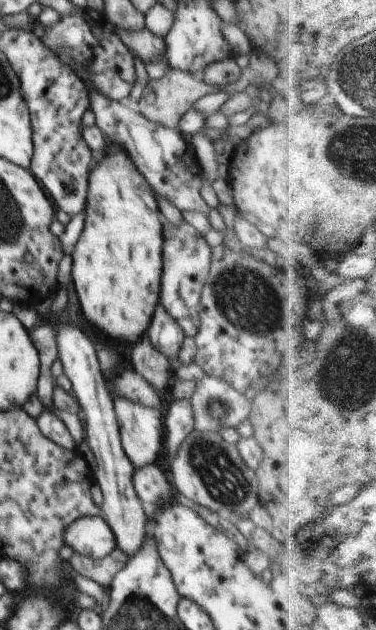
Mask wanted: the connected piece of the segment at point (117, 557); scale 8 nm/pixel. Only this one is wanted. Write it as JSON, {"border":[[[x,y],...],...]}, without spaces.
{"border":[[[118,547],[106,557],[96,559],[80,554],[73,554],[68,560],[67,569],[74,569],[76,574],[83,575],[108,589],[114,576],[127,564],[129,557]]]}

